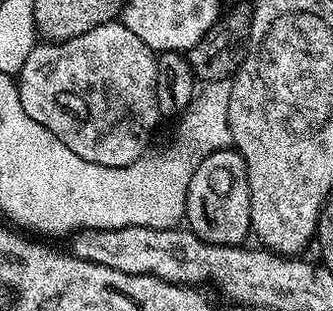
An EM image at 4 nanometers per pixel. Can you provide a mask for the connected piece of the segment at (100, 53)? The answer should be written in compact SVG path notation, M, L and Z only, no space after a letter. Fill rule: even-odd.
M122 21L103 23L70 41L36 45L18 74L22 109L78 157L96 165L125 167L144 158L152 130L162 119L156 92L156 55Z

